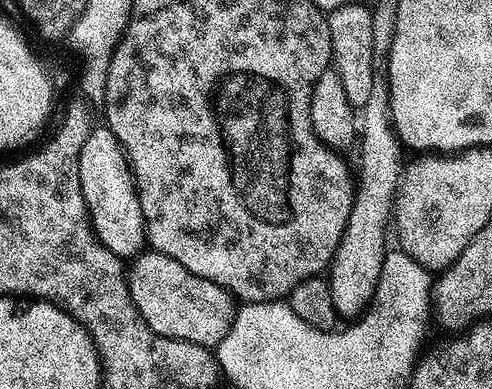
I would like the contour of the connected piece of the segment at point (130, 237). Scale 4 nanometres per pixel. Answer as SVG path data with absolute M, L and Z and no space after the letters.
M104 124L94 125L83 144L83 152L79 152L79 184L97 239L123 260L132 260L142 253L147 243L137 184L133 180L129 159L125 157L125 149Z

